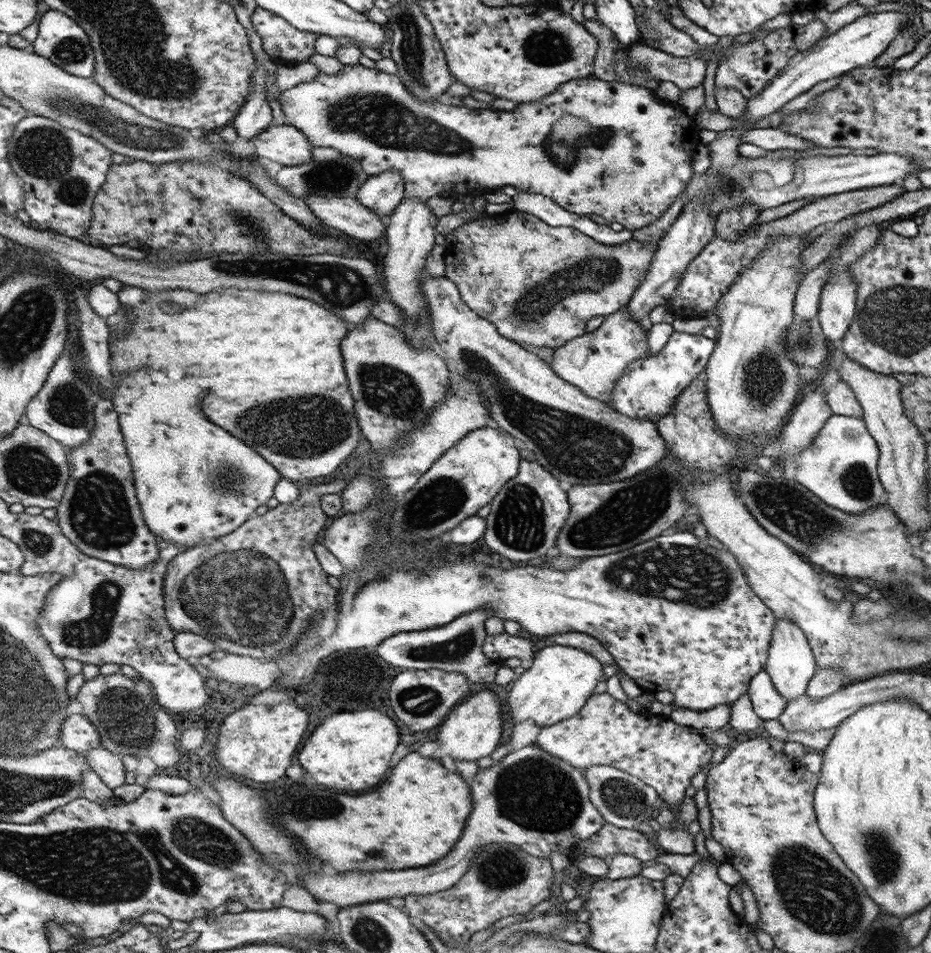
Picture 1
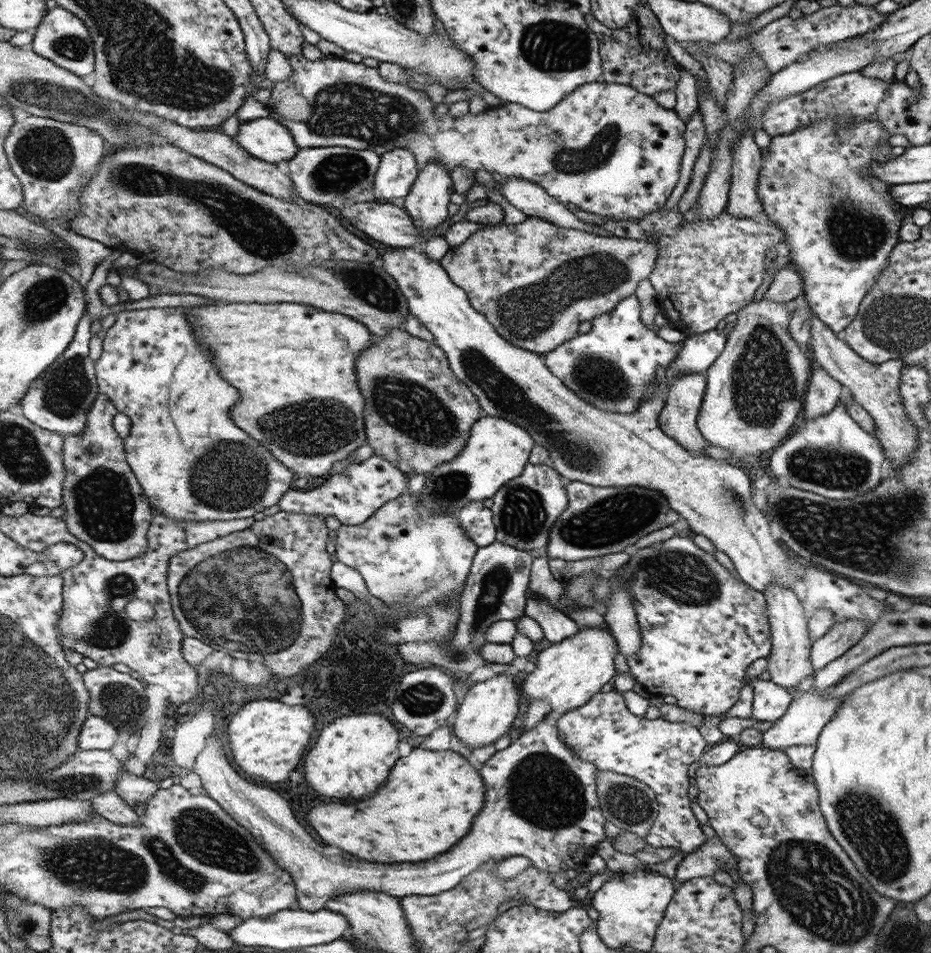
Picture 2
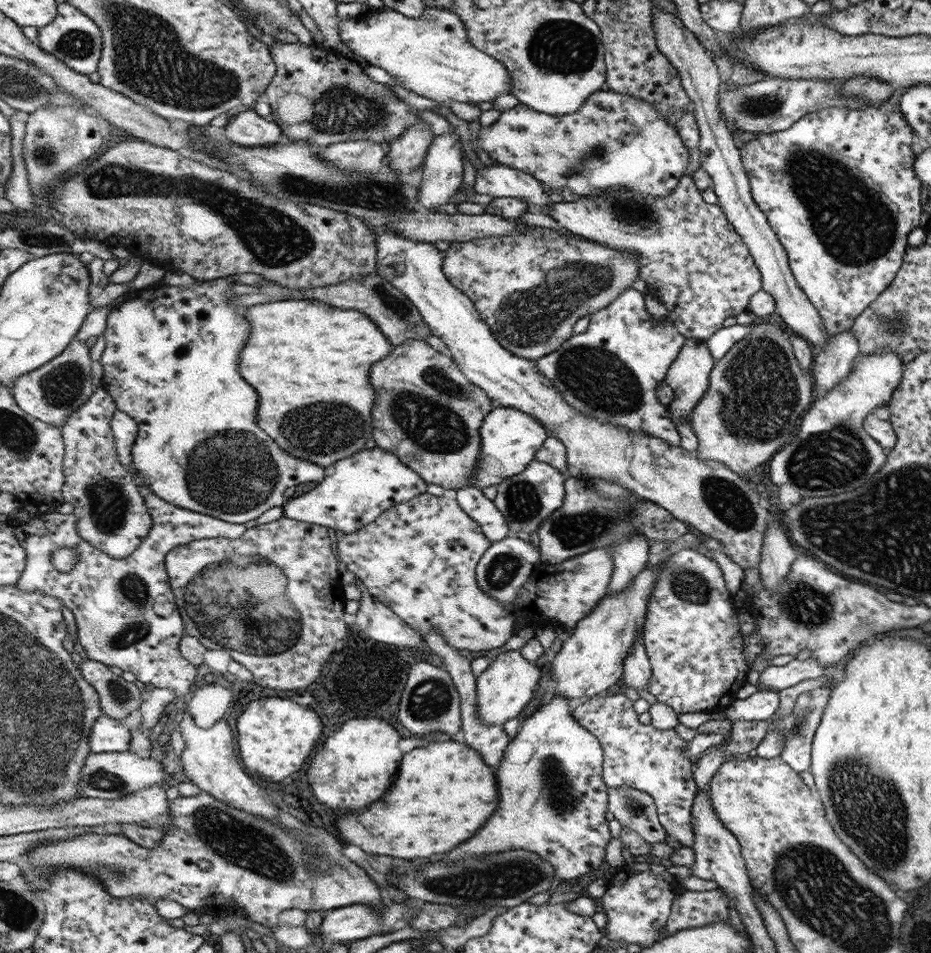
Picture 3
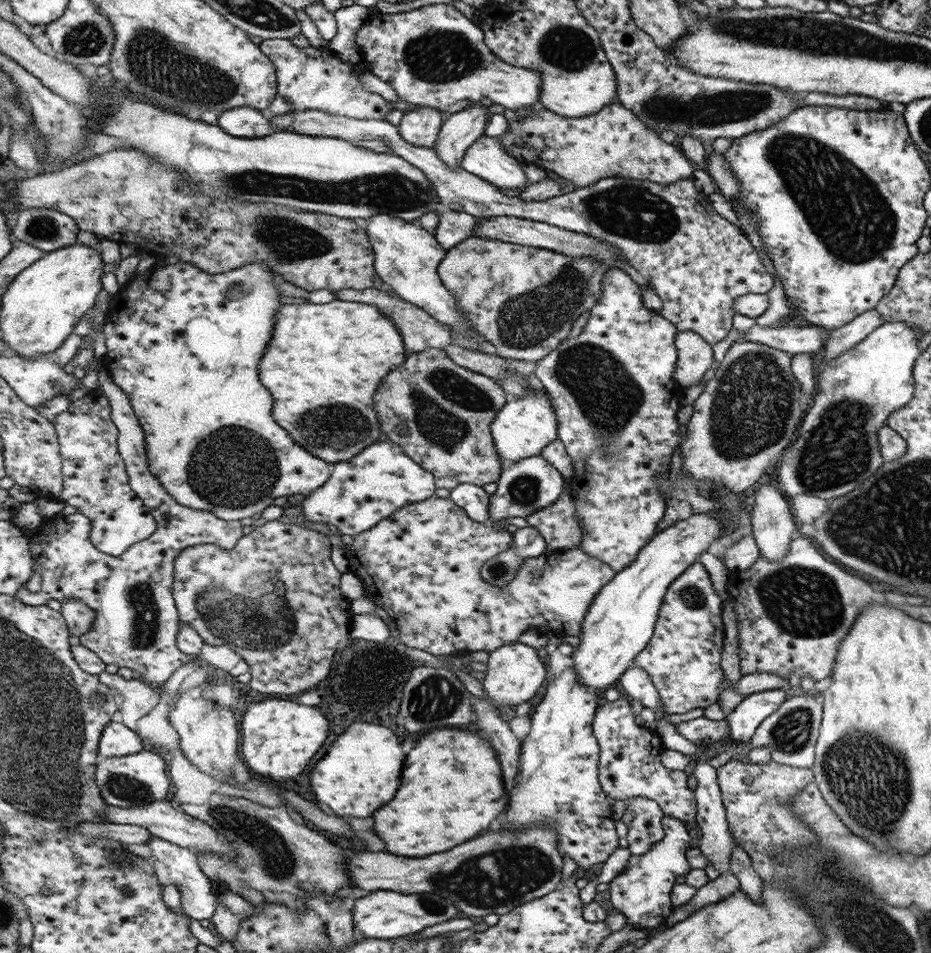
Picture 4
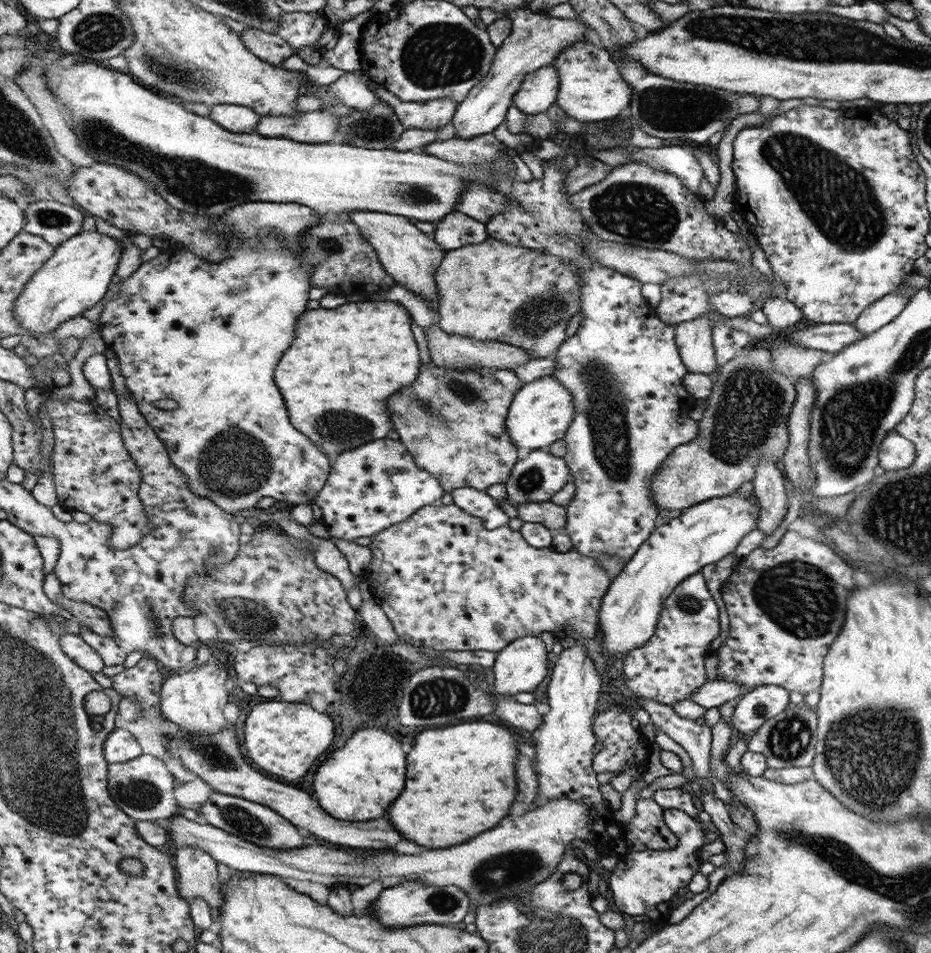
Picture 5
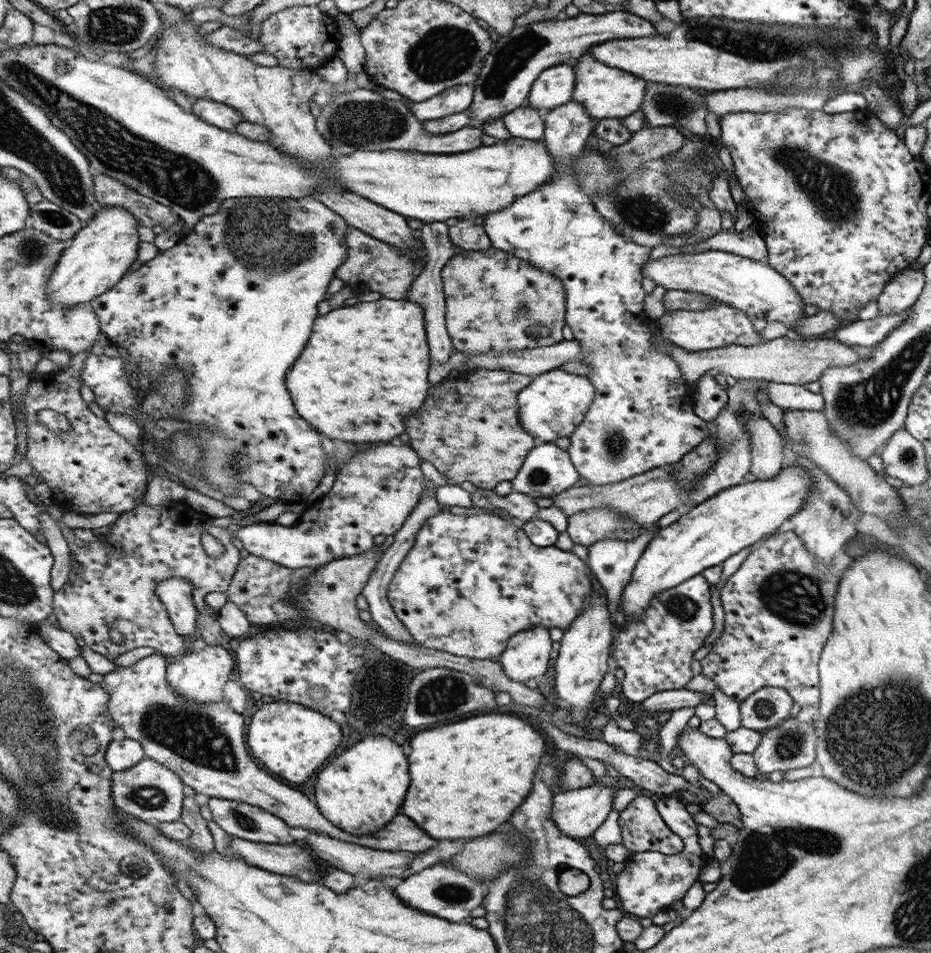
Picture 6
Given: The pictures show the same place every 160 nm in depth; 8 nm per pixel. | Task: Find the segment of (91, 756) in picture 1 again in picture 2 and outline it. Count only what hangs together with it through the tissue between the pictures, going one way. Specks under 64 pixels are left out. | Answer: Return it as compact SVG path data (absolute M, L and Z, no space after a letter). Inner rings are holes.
M123 772L118 777L114 792L118 795L130 808L148 802L156 791L160 789L158 782L149 779L147 776L138 776Z

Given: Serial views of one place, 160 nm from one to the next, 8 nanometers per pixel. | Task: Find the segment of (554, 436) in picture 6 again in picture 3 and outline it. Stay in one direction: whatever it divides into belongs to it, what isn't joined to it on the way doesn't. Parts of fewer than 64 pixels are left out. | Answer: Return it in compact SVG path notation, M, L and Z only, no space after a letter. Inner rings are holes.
M494 406L481 424L481 458L477 464L477 474L466 487L474 485L480 490L497 485L504 479L520 475L537 456L537 452L549 438L547 428L530 413L517 408Z

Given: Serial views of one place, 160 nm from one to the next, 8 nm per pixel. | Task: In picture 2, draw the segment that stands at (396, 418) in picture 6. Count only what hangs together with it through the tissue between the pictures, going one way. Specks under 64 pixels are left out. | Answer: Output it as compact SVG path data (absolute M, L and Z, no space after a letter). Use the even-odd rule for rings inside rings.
M216 301L212 305L205 304L194 308L186 308L185 313L192 328L196 330L196 336L208 344L214 350L216 356L216 364L222 372L222 376L226 376L226 380L230 380L230 384L234 384L242 396L242 400L232 408L232 416L234 422L240 428L246 428L246 432L250 432L250 436L259 440L265 448L268 448L271 453L282 464L285 464L291 471L294 471L297 476L303 474L310 474L312 476L330 476L334 472L334 464L342 464L342 460L351 460L355 456L359 448L368 444L369 435L366 432L366 420L362 418L364 412L364 398L360 394L358 382L356 382L356 358L362 350L366 350L368 346L373 343L374 336L367 330L366 326L361 322L352 320L351 316L344 316L334 312L325 312L320 308L314 306L306 306L306 304L295 303L273 303L273 304L259 304L259 303L226 303Z

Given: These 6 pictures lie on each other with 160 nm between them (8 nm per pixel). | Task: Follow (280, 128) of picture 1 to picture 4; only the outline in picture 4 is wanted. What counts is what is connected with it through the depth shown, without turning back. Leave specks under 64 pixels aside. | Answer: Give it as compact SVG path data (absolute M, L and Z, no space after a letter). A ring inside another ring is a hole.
M250 107L221 112L217 116L217 125L232 136L240 138L265 137L275 132L269 116Z

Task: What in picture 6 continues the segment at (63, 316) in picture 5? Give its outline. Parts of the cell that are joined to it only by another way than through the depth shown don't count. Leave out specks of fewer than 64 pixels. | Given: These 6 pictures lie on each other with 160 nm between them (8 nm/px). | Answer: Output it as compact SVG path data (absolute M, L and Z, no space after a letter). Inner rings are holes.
M102 208L96 216L84 224L82 231L74 236L69 247L65 248L64 254L58 259L57 266L50 275L49 286L46 287L50 302L62 308L74 308L78 304L91 303L93 299L98 298L97 296L120 283L138 256L138 242L140 242L138 225L137 217L124 208Z

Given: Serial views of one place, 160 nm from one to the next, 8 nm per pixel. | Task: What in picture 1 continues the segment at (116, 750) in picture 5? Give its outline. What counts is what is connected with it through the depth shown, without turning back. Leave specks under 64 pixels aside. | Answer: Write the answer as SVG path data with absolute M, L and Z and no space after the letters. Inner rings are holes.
M76 714L68 716L62 724L61 738L57 742L60 742L62 748L80 753L100 747L101 736L88 718Z

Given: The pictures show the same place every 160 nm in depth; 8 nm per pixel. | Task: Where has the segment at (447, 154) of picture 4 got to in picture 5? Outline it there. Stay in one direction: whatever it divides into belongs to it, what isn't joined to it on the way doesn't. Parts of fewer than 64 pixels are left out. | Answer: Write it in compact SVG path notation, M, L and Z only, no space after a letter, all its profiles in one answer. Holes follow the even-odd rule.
M530 8L511 11L507 16L513 22L511 33L495 52L492 64L482 80L458 103L457 112L451 120L456 129L456 137L473 139L494 132L509 114L509 108L514 105L514 95L525 82L526 75L539 68L548 67L561 54L563 48L575 44L577 40L595 38L594 30L580 18L559 19Z

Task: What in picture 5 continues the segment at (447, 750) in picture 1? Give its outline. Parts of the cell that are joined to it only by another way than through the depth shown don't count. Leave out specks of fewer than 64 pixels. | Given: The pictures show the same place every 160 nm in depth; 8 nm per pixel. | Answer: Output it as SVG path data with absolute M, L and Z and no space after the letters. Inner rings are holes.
M527 636L516 640L496 654L494 688L496 695L516 698L522 692L530 693L548 676L548 654L544 642L537 636Z

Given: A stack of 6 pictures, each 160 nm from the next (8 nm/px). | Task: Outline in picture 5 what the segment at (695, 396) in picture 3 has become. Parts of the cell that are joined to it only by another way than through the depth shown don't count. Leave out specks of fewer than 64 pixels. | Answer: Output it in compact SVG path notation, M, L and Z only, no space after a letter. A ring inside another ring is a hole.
M715 316L678 323L677 345L689 373L715 375L716 347L713 344Z

